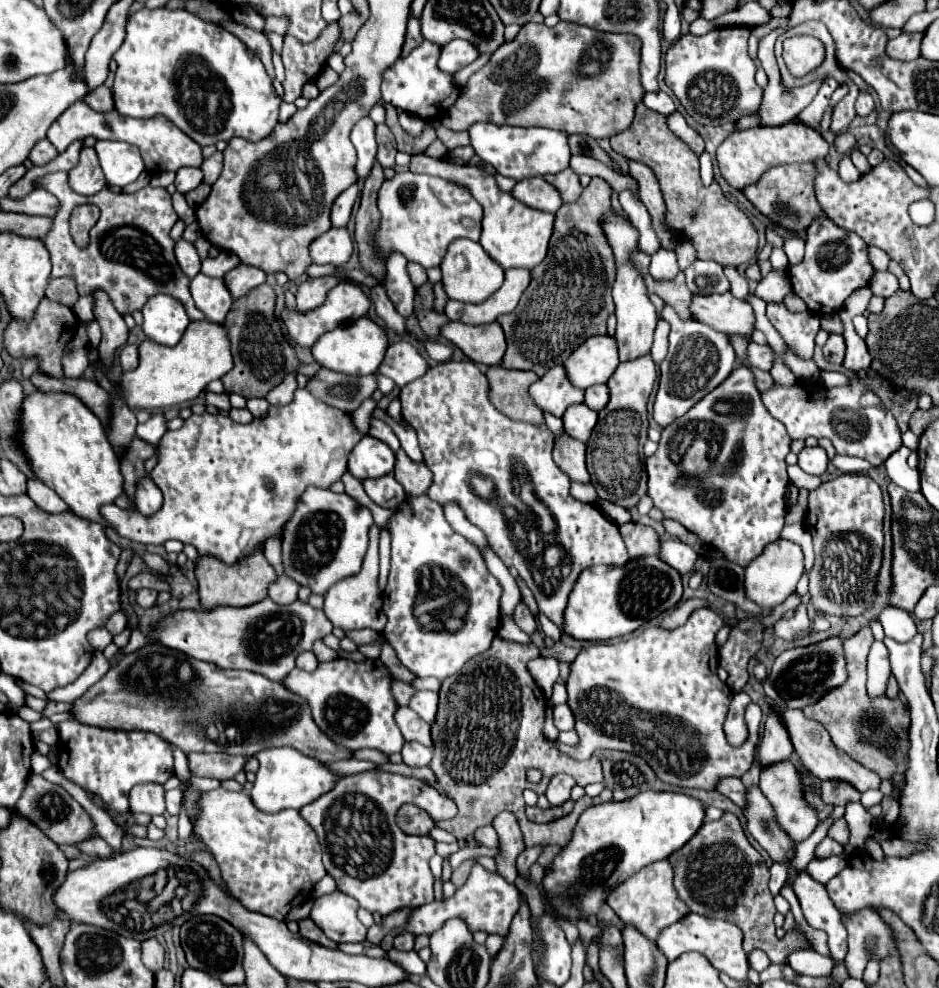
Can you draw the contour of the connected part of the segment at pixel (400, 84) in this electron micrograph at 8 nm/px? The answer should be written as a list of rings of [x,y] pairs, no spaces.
[[[423,40],[409,56],[401,56],[397,62],[393,62],[383,72],[383,82],[381,82],[383,102],[395,108],[401,108],[403,112],[415,114],[423,120],[439,120],[445,114],[445,110],[449,110],[449,106],[457,102],[461,94],[459,84],[455,82],[455,76],[439,70],[437,66],[439,54],[441,54],[439,44]]]

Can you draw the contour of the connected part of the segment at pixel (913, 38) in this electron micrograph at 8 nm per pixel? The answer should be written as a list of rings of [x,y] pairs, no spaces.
[[[903,32],[897,38],[889,40],[887,54],[895,60],[915,60],[921,56],[921,40],[923,32]]]

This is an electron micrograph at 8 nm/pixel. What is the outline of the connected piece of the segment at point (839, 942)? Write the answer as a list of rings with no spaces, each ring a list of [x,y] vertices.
[[[801,872],[795,880],[793,890],[801,902],[801,908],[805,912],[805,920],[813,928],[827,932],[831,958],[841,962],[847,954],[847,930],[841,924],[839,910],[833,906],[833,902],[829,902],[825,886],[815,882],[805,872]]]

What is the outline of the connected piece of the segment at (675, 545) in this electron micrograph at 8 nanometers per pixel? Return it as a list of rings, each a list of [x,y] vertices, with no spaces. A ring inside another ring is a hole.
[[[661,540],[659,558],[669,566],[673,566],[677,572],[687,574],[693,572],[695,568],[697,552],[687,544],[683,544],[681,540]]]

